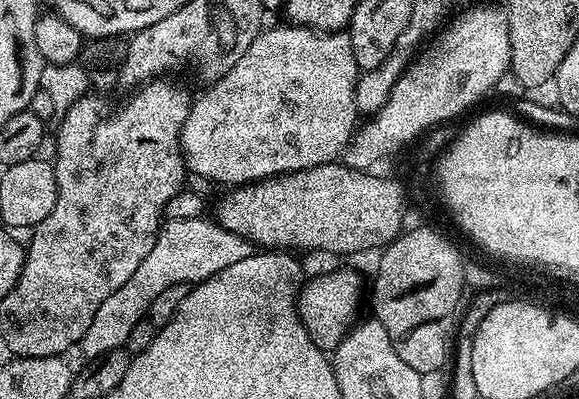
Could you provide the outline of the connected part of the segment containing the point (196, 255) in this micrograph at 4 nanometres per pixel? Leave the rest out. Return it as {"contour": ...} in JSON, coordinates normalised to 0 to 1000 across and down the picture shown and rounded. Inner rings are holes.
{"contour":[[[361,546],[344,551],[295,551],[287,549],[271,579],[268,617],[247,659],[178,767],[164,784],[164,799],[157,817],[150,817],[150,837],[143,837],[136,865],[136,882],[147,897],[166,897],[200,882],[218,870],[223,840],[237,822],[237,810],[256,794],[257,772],[288,727],[304,712],[337,714],[349,702],[378,687],[378,677],[392,677],[404,657],[413,657],[434,637],[434,614],[413,586],[392,576],[383,561],[377,561]]]}

